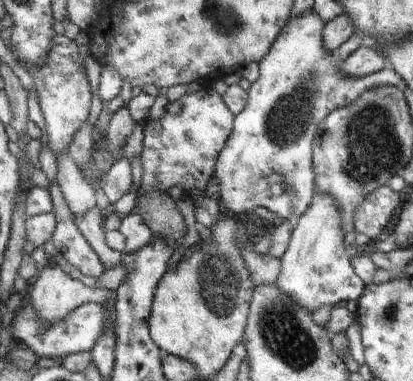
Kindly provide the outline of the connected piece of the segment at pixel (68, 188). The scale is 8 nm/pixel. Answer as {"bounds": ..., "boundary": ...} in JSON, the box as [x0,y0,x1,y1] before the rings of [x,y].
{"bounds":[56,152,96,218],"boundary":[[[69,152],[57,154],[56,162],[56,180],[62,191],[62,204],[64,208],[71,210],[75,218],[81,218],[90,209],[96,207],[96,191],[91,188],[91,183],[82,176]]]}

